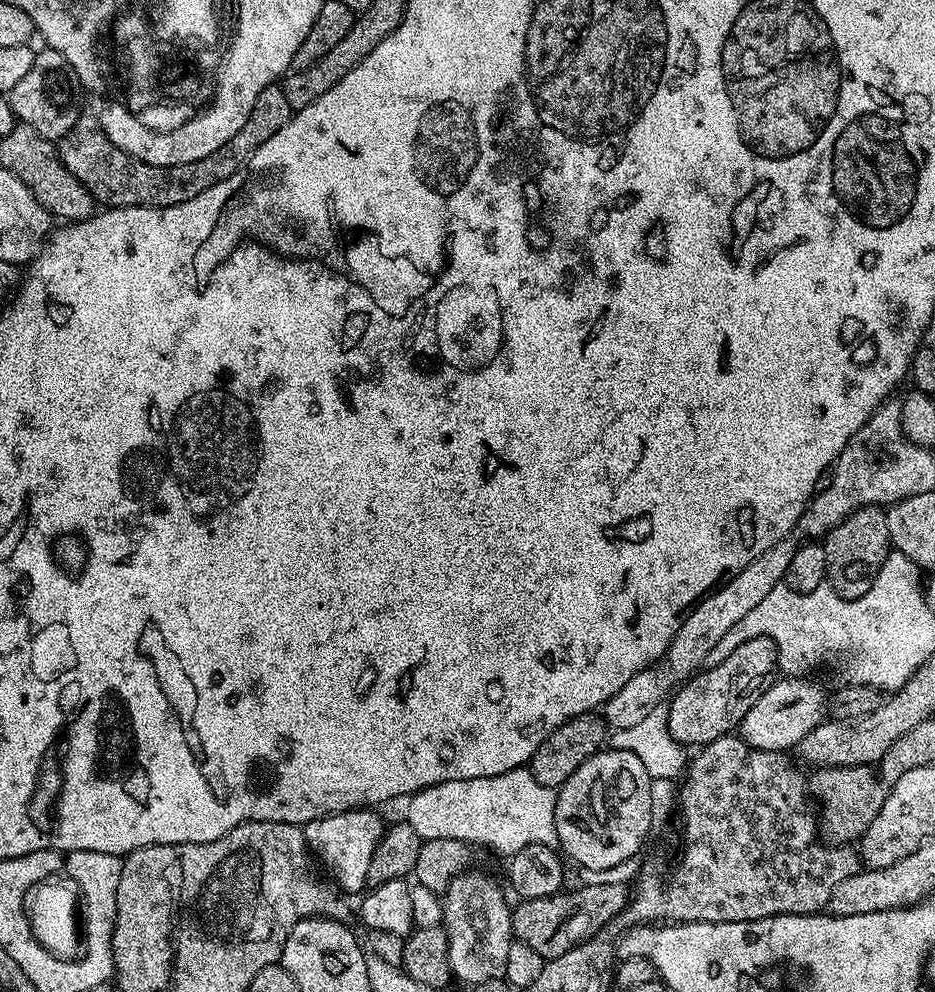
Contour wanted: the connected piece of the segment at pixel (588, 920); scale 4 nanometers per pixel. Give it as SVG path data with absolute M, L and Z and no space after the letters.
M588 884L585 888L574 889L573 892L561 890L555 892L553 896L520 900L517 903L517 908L515 905L510 912L512 935L519 943L530 946L530 950L534 950L534 954L541 956L544 961L553 960L562 954L566 954L566 950L578 946L582 940L589 940L592 935L608 924L612 917L619 916L625 903L626 888L624 892L624 888L620 884Z

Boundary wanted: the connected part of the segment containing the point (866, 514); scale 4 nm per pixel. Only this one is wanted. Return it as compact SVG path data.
M867 504L865 508L854 510L826 533L822 543L826 554L827 583L843 597L862 596L865 591L871 589L875 574L890 551L888 517L885 509Z

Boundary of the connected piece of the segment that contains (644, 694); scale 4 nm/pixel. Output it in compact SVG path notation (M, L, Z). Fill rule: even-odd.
M788 538L779 540L770 550L766 550L766 554L754 558L754 562L743 565L735 575L725 579L719 587L704 596L681 619L672 643L668 646L666 653L668 664L660 662L655 666L643 668L641 672L630 678L630 682L626 682L626 686L622 686L622 690L618 690L618 694L611 696L602 705L604 722L609 729L638 726L648 714L665 701L666 695L673 686L686 680L705 663L708 653L716 643L721 641L722 636L748 611L753 610L754 606L761 602L773 587L783 581L786 566L790 564L790 558L797 549L797 545L791 544L790 541L791 539Z

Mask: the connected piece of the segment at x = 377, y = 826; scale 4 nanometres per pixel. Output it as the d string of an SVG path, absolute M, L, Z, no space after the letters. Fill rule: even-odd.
M376 810L339 812L333 816L323 816L303 825L305 844L315 853L318 860L318 855L320 855L321 862L332 871L333 877L331 876L331 879L345 893L356 891L359 893L369 883L370 858L378 846L380 837L384 835L386 827L385 821L380 821L378 813L379 811Z

